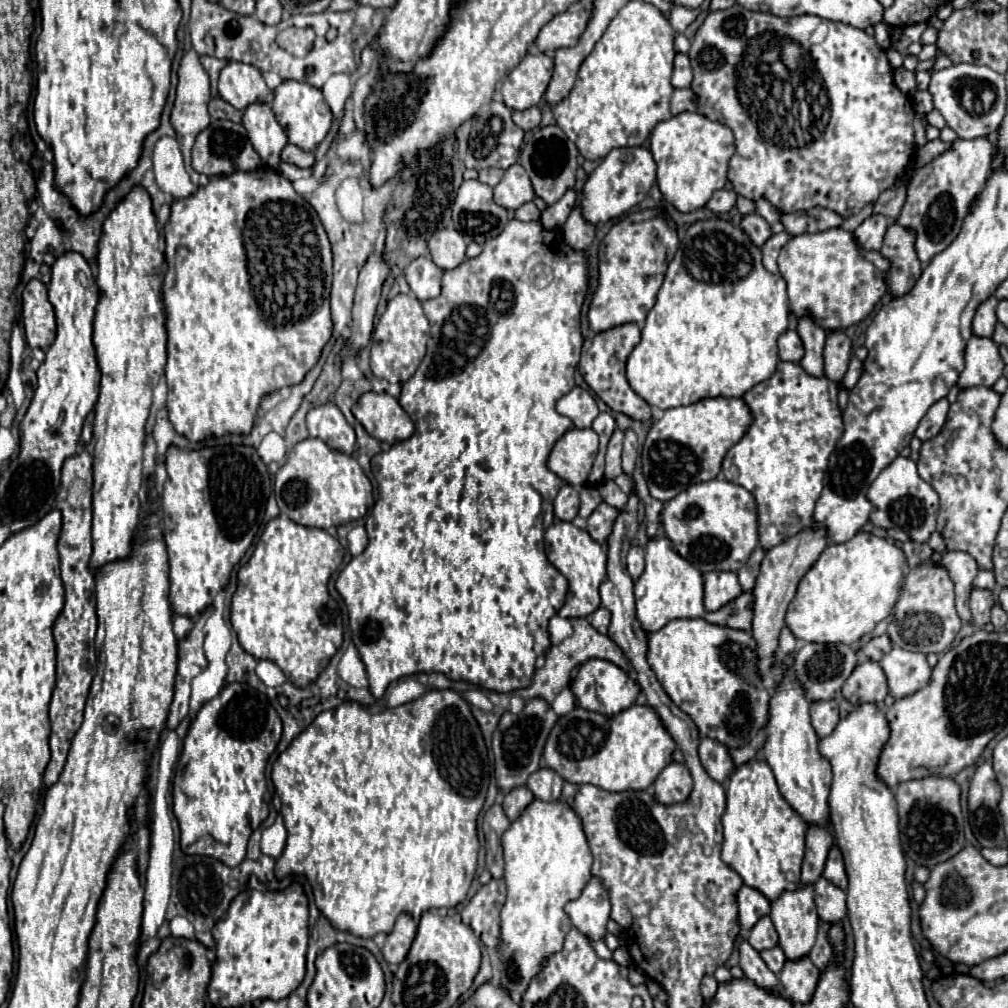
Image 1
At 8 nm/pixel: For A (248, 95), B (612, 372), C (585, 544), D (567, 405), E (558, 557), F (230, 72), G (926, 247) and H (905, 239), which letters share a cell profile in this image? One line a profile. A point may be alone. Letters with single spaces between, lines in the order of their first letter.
A F
B
C E
D
G
H

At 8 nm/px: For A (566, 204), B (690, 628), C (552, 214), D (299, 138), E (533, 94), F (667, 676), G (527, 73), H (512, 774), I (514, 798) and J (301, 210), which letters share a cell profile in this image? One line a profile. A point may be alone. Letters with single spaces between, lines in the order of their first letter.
A C
B F
D
E G
H
I
J

